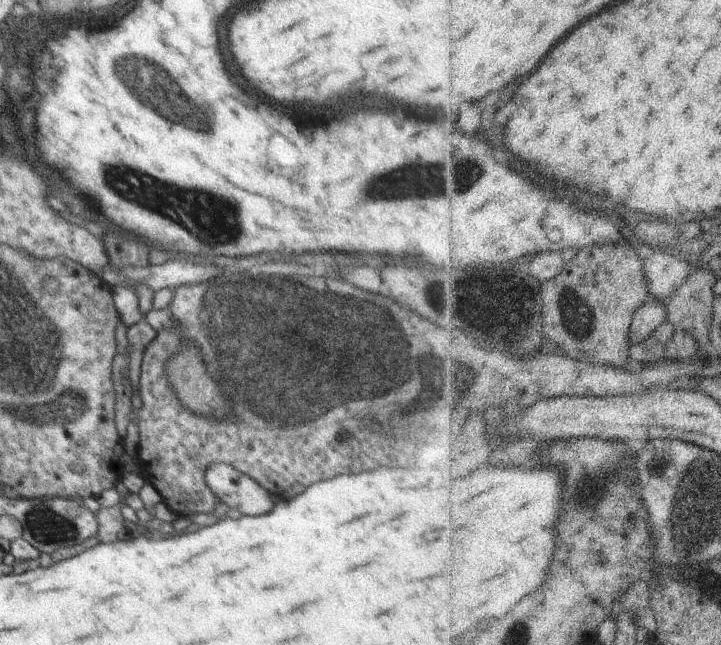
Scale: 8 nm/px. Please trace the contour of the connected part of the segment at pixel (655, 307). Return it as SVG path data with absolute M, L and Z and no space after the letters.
M649 300L636 312L631 326L632 345L654 338L654 332L669 318L669 308L656 300Z

